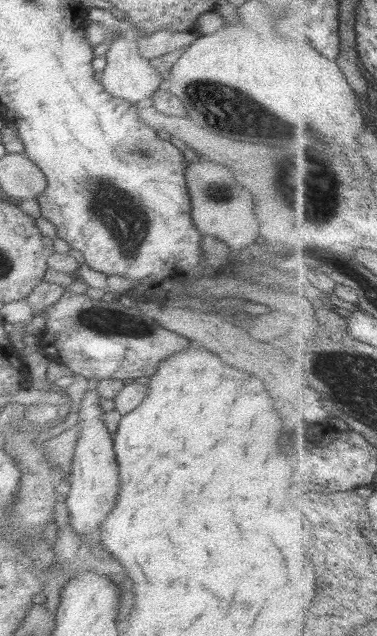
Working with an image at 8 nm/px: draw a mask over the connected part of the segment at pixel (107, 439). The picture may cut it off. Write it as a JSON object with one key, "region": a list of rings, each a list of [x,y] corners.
{"region":[[[90,387],[83,393],[84,397],[77,410],[80,422],[80,437],[75,448],[70,472],[70,484],[67,489],[67,510],[70,524],[80,536],[92,534],[98,524],[106,518],[116,502],[116,494],[120,490],[119,464],[114,452],[113,437],[102,416],[106,415],[100,407],[100,393]]]}

